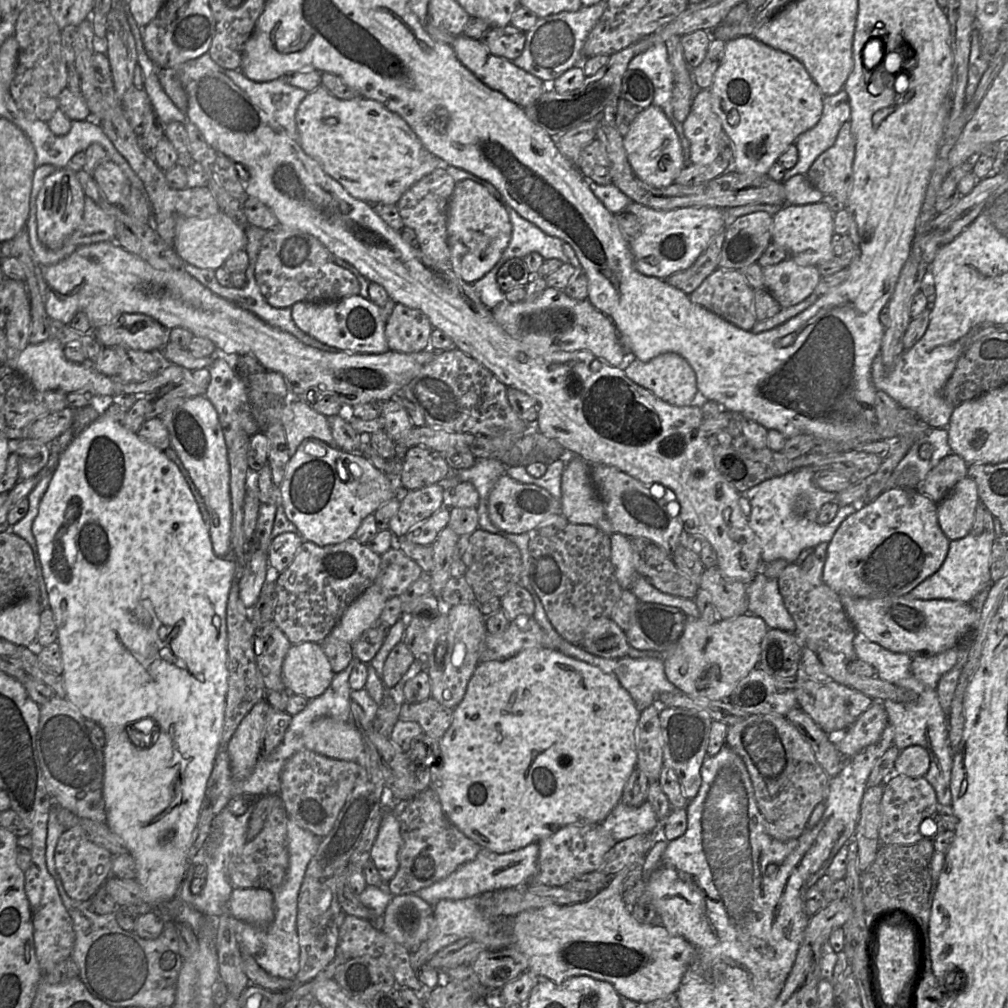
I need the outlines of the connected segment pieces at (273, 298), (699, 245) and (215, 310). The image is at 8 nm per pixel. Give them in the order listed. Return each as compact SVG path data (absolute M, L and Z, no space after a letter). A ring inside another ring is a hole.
M278 226L266 230L256 261L255 280L266 302L291 308L298 302L331 302L359 295L357 277L333 262L334 256L313 235Z
M631 202L623 212L638 216L640 234L631 241L636 269L647 276L667 279L689 268L707 248L712 238L727 226L724 209L718 207L684 207L658 210Z
M98 242L89 245L82 245L78 247L70 256L61 260L60 262L40 267L41 277L44 283L44 292L45 292L45 309L48 317L53 321L58 321L63 324L70 324L73 317L79 313L83 312L87 315L88 319L91 322L92 331L95 328L110 324L117 320L122 314L144 314L152 317L157 322L159 322L162 326L167 329L173 329L174 327L182 327L190 330L195 337L204 337L210 339L216 346L217 351L226 356L226 357L236 357L239 355L252 355L255 357L262 366L271 371L276 371L280 373L285 379L289 391L291 390L293 396L302 396L305 394L311 393L328 393L334 394L340 398L344 405L344 412L351 414L351 409L359 404L368 403L371 401L389 401L396 397L396 395L403 389L403 387L408 384L421 370L421 368L428 363L435 355L435 351L431 348L417 352L417 353L401 353L401 352L393 352L387 351L382 354L357 354L351 352L327 352L322 351L317 348L308 346L297 339L294 335L289 332L283 331L279 328L270 326L262 319L257 317L252 312L241 308L236 303L229 301L225 298L222 298L215 293L213 293L210 289L202 285L197 279L191 276L184 269L175 269L175 270L160 270L155 269L149 263L141 259L139 256L132 254L126 250L124 250L121 246L119 246L116 242Z

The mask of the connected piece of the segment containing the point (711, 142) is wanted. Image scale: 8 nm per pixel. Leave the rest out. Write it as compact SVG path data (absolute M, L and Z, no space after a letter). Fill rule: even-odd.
M700 89L696 93L682 127L689 142L688 164L707 165L719 157L723 129L718 115L712 109L709 90Z

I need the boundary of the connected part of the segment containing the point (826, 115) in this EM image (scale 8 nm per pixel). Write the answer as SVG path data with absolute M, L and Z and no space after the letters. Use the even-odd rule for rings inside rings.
M845 90L824 96L822 116L812 129L796 139L794 144L798 150L798 161L785 172L782 182L798 174L807 175L817 157L833 146L842 125L849 121L850 114L849 96Z

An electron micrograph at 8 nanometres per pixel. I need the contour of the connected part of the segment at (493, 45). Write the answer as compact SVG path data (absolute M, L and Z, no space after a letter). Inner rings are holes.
M510 23L504 27L492 27L481 41L493 55L513 61L524 49L526 33Z

